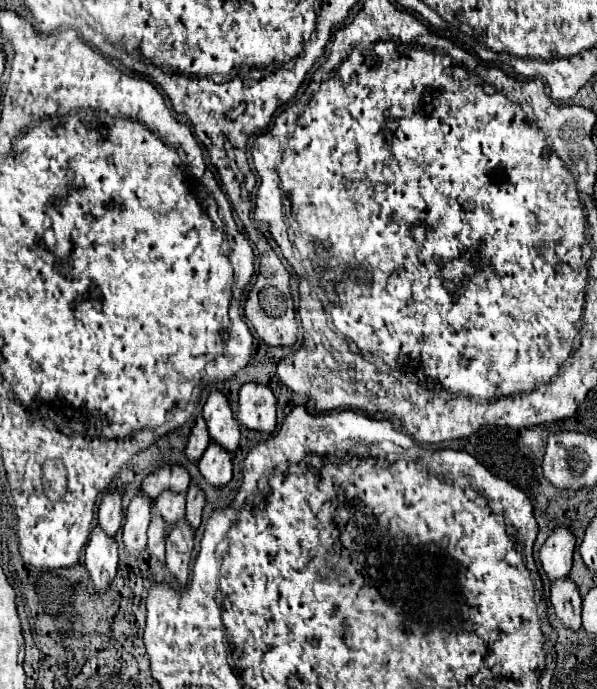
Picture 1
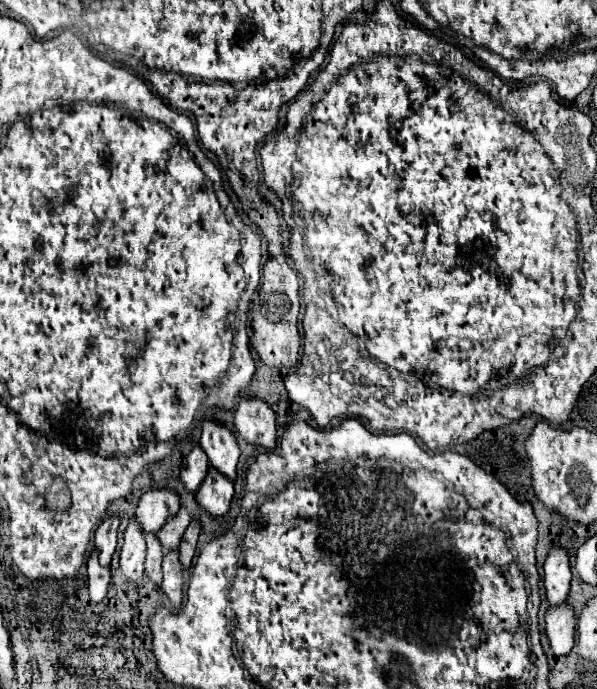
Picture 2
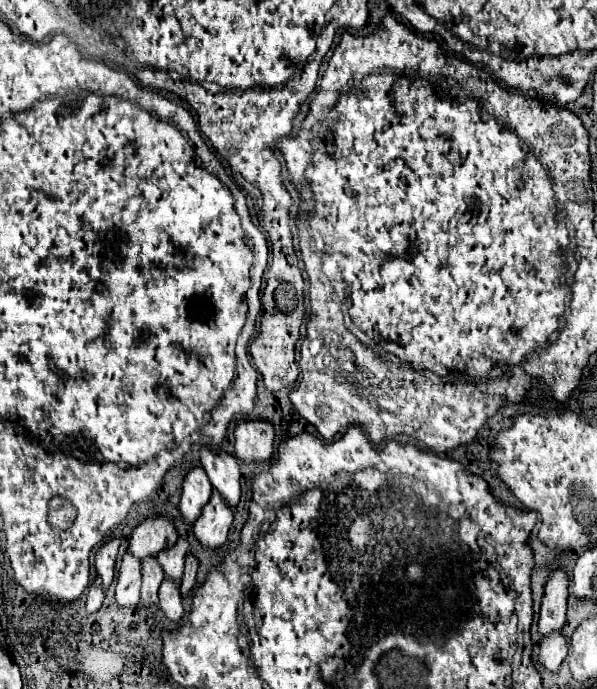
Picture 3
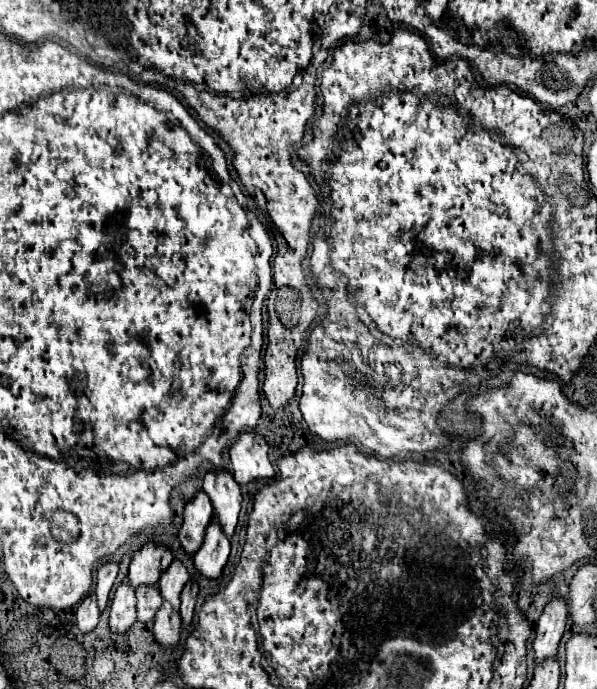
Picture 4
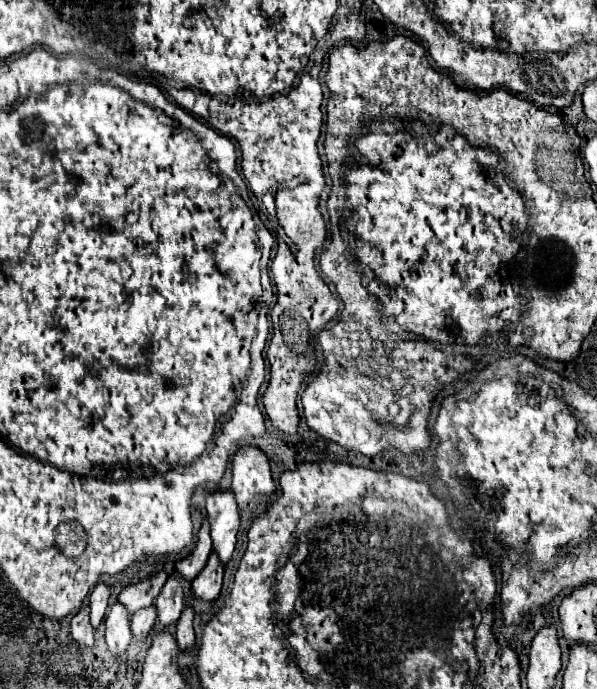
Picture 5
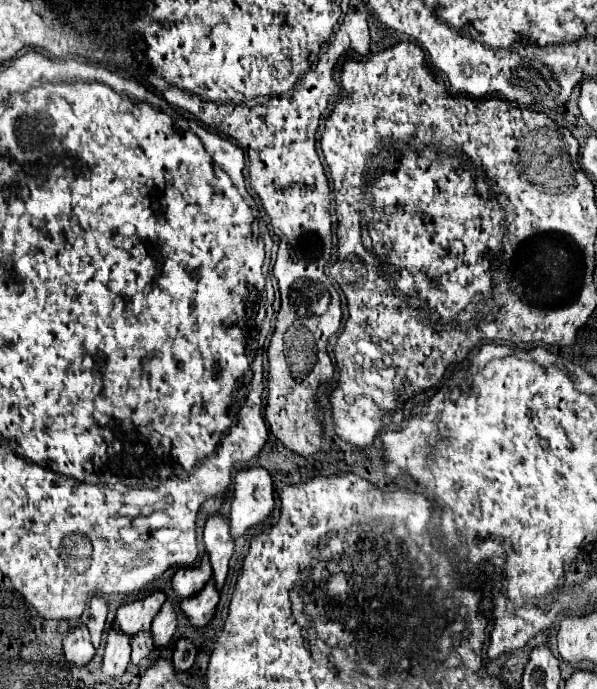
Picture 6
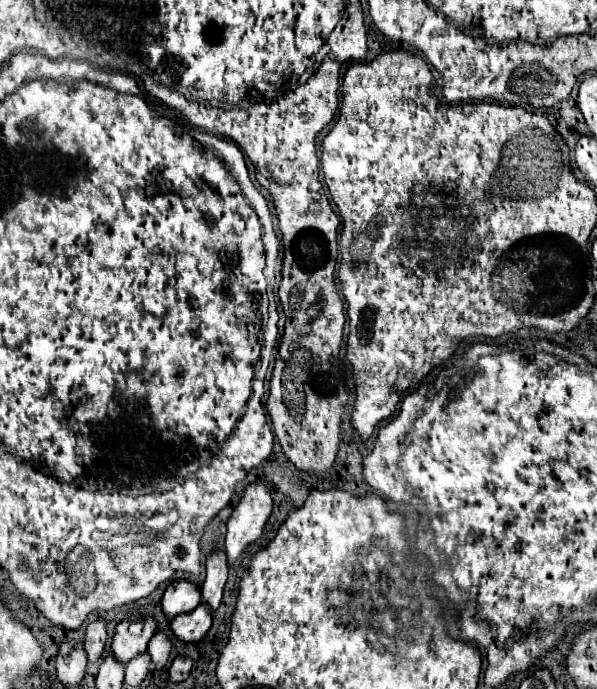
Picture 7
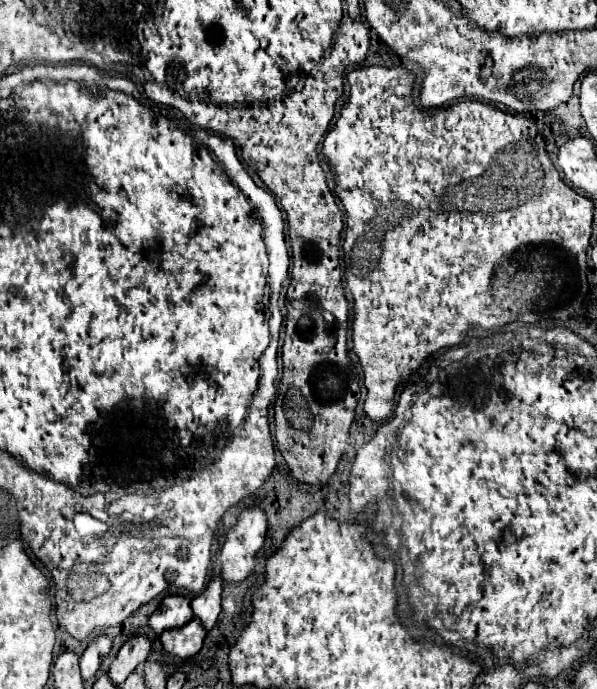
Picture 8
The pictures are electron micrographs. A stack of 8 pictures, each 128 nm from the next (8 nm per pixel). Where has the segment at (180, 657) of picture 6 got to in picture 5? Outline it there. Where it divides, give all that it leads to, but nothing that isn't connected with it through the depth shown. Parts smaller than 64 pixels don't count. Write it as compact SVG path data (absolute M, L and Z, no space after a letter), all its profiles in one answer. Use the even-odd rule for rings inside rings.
M186 608L186 610L182 612L180 622L176 624L176 642L178 642L180 652L188 652L190 648L194 648L196 636L194 636L194 628L192 628L192 618L194 618L192 610Z

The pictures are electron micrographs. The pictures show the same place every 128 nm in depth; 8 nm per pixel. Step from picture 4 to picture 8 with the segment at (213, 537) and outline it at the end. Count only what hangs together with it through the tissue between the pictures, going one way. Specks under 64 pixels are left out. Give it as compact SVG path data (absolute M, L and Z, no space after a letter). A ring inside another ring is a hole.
M192 620L182 628L164 632L160 636L160 644L166 654L188 660L200 652L204 636L206 636L206 630L202 628L202 624L198 620Z

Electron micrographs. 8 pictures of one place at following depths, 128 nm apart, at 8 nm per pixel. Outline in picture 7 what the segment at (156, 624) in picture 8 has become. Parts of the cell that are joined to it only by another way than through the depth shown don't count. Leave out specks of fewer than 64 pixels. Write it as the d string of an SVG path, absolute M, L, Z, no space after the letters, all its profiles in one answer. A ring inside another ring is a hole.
M180 580L166 588L162 598L162 612L166 618L174 618L184 612L192 612L200 604L200 588L192 582Z

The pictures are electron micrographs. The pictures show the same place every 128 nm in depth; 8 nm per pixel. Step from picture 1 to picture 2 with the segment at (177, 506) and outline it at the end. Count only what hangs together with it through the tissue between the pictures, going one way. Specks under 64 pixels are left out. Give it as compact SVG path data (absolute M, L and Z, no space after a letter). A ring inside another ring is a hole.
M180 508L180 512L164 524L164 528L158 534L158 540L164 546L164 550L178 550L180 540L184 536L186 528L190 526L190 522L192 522L192 518L188 516L188 512L184 508Z

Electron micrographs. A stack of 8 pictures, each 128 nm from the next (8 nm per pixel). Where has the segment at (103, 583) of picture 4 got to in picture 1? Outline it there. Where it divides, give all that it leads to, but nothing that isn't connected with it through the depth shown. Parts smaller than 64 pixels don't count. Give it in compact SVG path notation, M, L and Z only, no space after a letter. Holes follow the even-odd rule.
M110 492L102 498L100 508L98 508L98 526L114 538L116 524L120 524L122 520L122 506L120 506L120 494L118 492Z

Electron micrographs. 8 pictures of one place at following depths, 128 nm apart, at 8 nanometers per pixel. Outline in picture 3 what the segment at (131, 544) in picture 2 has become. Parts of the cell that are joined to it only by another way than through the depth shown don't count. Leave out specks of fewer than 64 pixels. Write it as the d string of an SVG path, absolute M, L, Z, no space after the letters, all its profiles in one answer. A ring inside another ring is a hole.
M126 552L116 582L116 604L120 608L132 608L140 602L140 568L140 562Z

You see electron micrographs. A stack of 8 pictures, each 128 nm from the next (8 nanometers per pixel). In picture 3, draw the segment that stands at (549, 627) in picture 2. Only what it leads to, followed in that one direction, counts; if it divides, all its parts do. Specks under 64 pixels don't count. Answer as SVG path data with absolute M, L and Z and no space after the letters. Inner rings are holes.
M554 632L552 636L540 642L540 664L544 670L558 672L566 654L568 654L568 644L560 632Z

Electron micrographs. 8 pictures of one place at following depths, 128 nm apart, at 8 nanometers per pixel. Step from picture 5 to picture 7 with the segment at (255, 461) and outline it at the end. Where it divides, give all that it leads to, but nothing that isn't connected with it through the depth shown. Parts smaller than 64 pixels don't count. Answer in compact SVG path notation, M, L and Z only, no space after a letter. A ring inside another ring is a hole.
M250 484L244 490L240 504L228 518L226 556L230 566L242 556L250 542L256 542L262 536L270 512L272 512L270 492L262 484Z

